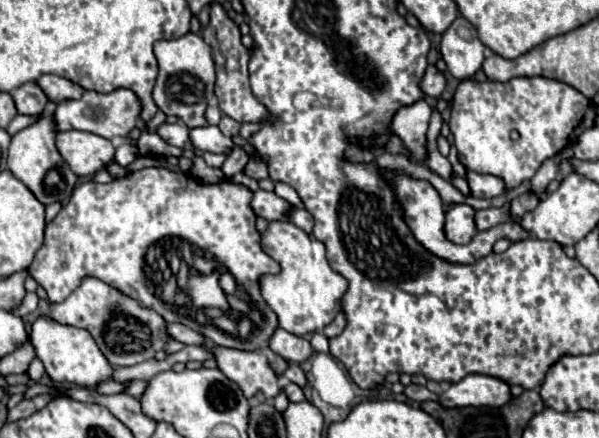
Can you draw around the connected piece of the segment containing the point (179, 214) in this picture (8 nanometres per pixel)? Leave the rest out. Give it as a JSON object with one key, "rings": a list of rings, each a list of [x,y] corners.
{"rings":[[[144,167],[126,177],[112,179],[106,185],[82,181],[54,221],[46,225],[44,245],[38,249],[28,271],[38,285],[46,289],[52,303],[64,301],[84,277],[96,277],[134,297],[144,307],[158,311],[168,323],[182,321],[216,345],[227,347],[227,337],[231,335],[212,324],[198,325],[189,316],[182,315],[180,319],[180,315],[154,293],[154,287],[146,279],[144,267],[148,263],[148,249],[166,237],[180,237],[210,253],[256,303],[266,323],[252,333],[252,339],[244,341],[244,349],[262,351],[268,347],[268,339],[276,331],[278,323],[276,315],[266,307],[260,295],[258,281],[262,275],[278,273],[280,265],[262,251],[260,233],[256,231],[256,213],[250,207],[250,199],[252,193],[232,181],[204,185],[166,167]]]}

